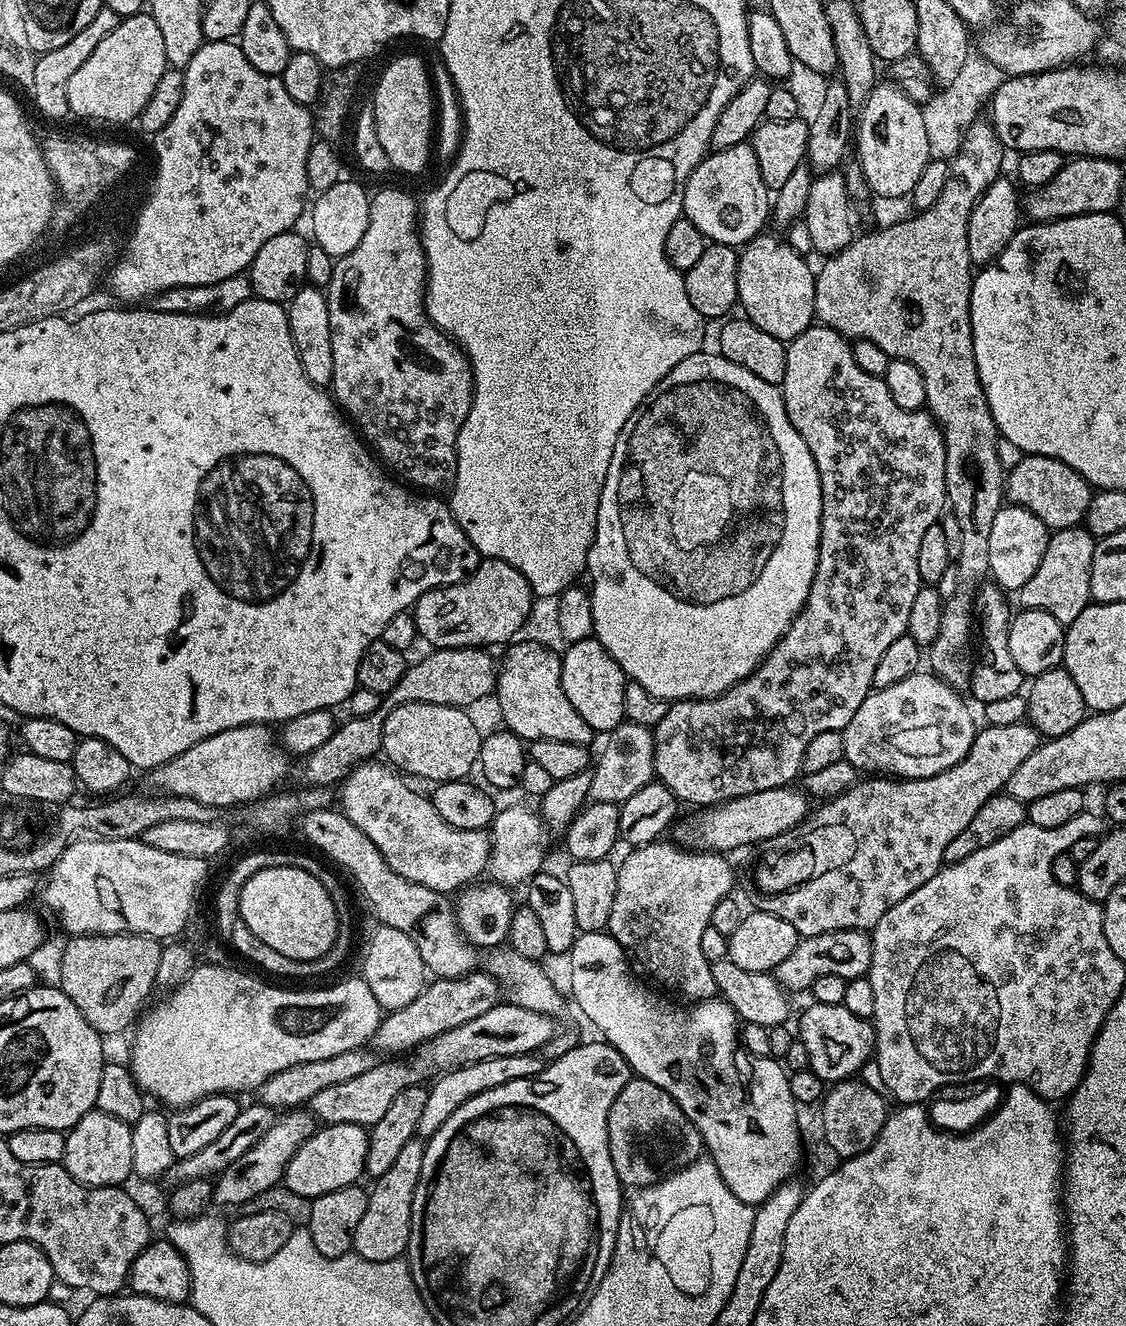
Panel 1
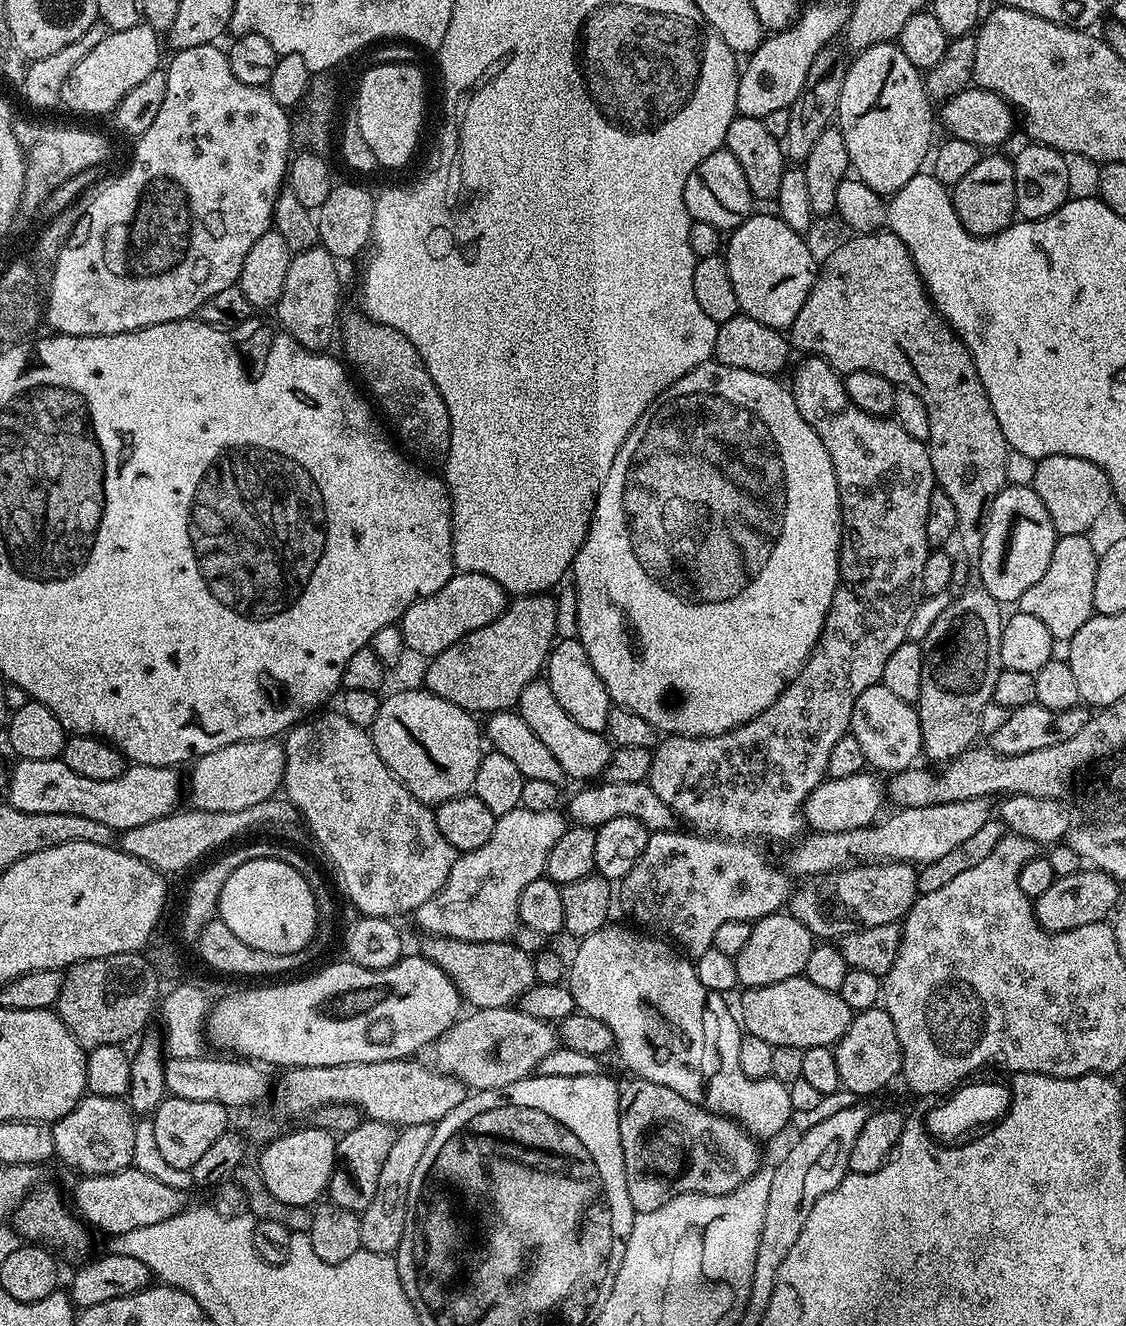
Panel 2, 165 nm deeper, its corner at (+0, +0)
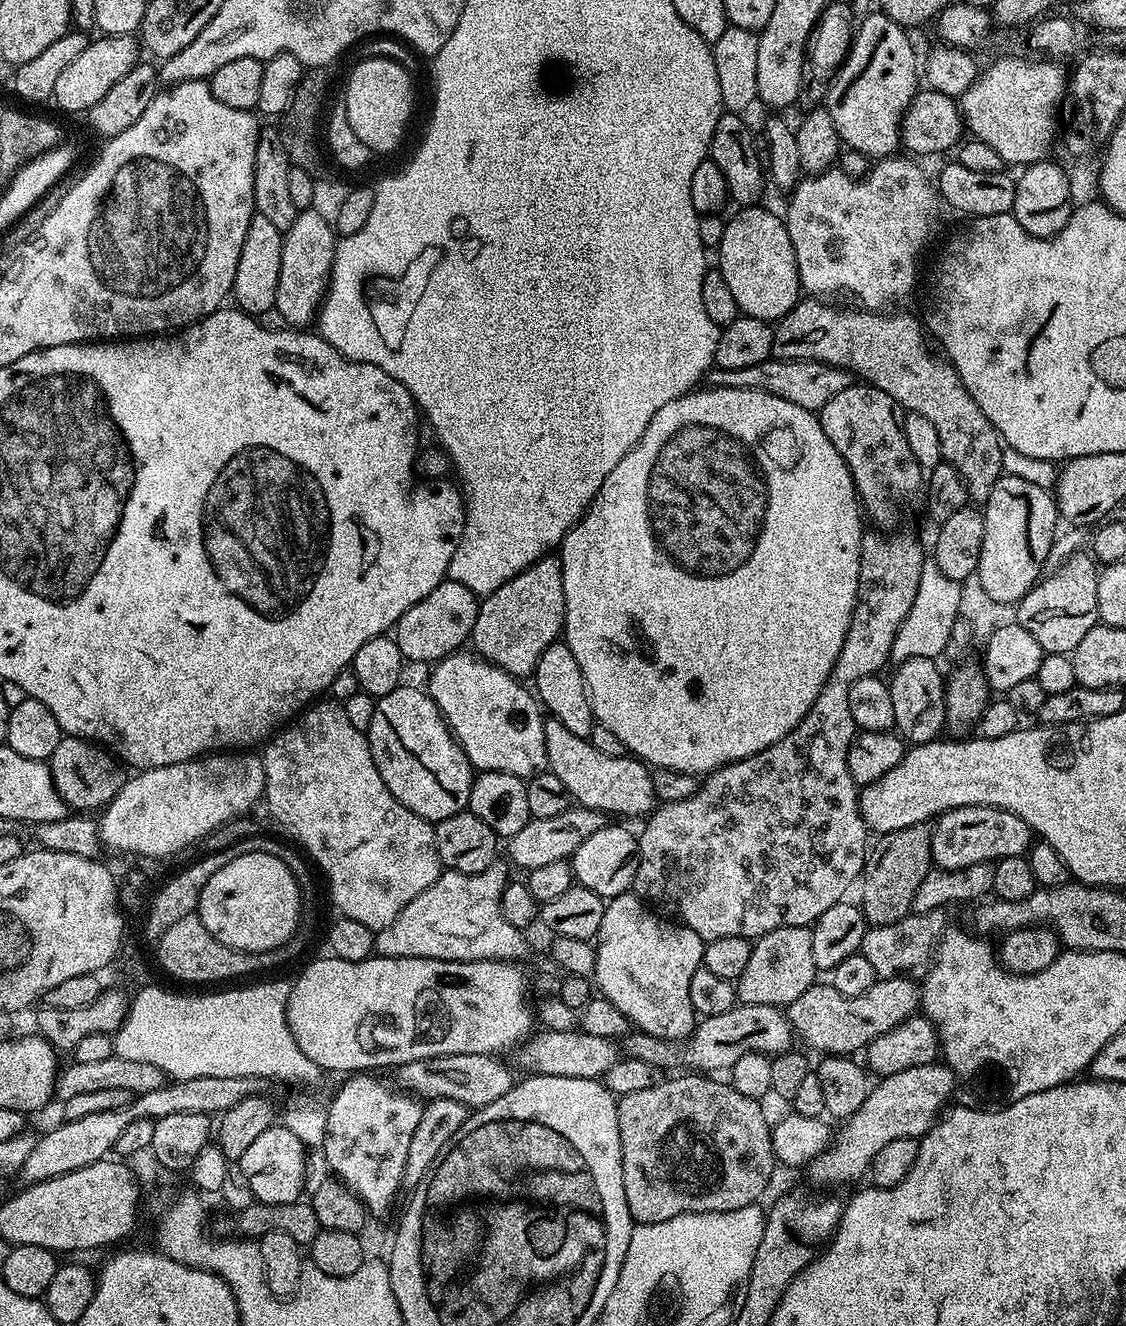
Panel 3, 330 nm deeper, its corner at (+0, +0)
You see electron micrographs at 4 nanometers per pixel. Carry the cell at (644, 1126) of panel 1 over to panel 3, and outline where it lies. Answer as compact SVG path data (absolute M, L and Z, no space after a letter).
M676 1074L673 1080L661 1079L654 1086L646 1090L634 1090L634 1094L619 1097L616 1109L618 1110L618 1134L622 1142L622 1182L626 1186L626 1206L630 1206L630 1214L636 1224L653 1224L666 1222L666 1218L674 1218L691 1212L729 1212L742 1210L746 1206L757 1203L760 1195L768 1188L772 1180L772 1171L778 1168L776 1155L772 1150L772 1128L770 1120L764 1113L764 1104L754 1098L746 1098L746 1094L738 1094L731 1083L720 1081L708 1074Z

